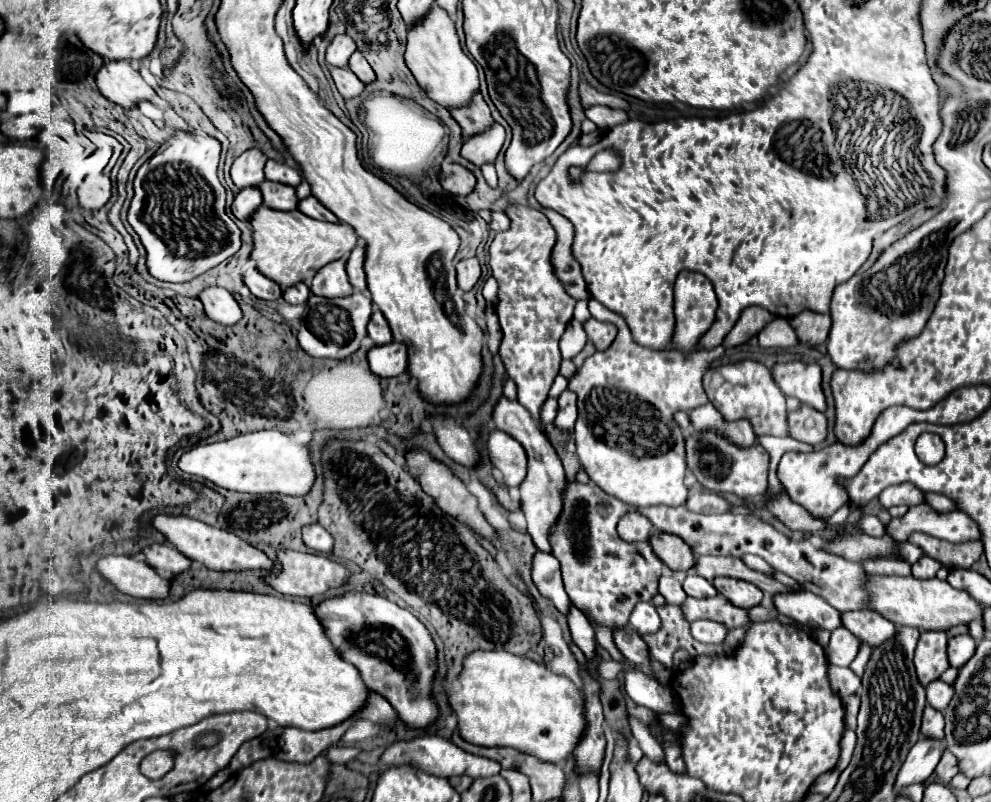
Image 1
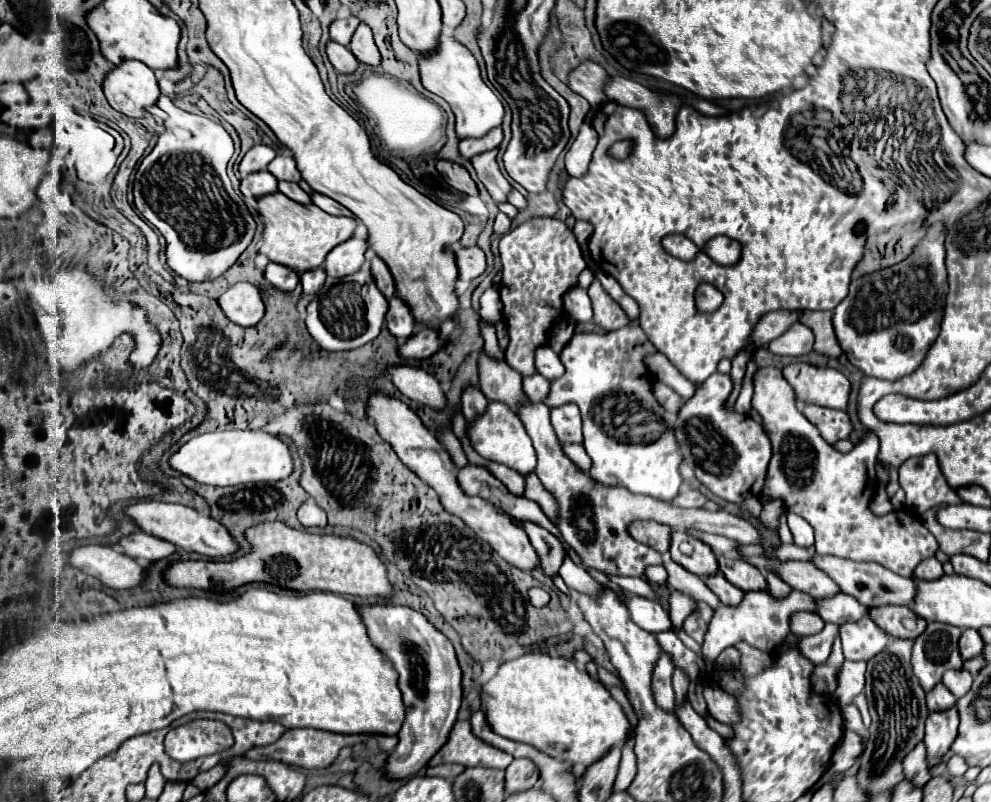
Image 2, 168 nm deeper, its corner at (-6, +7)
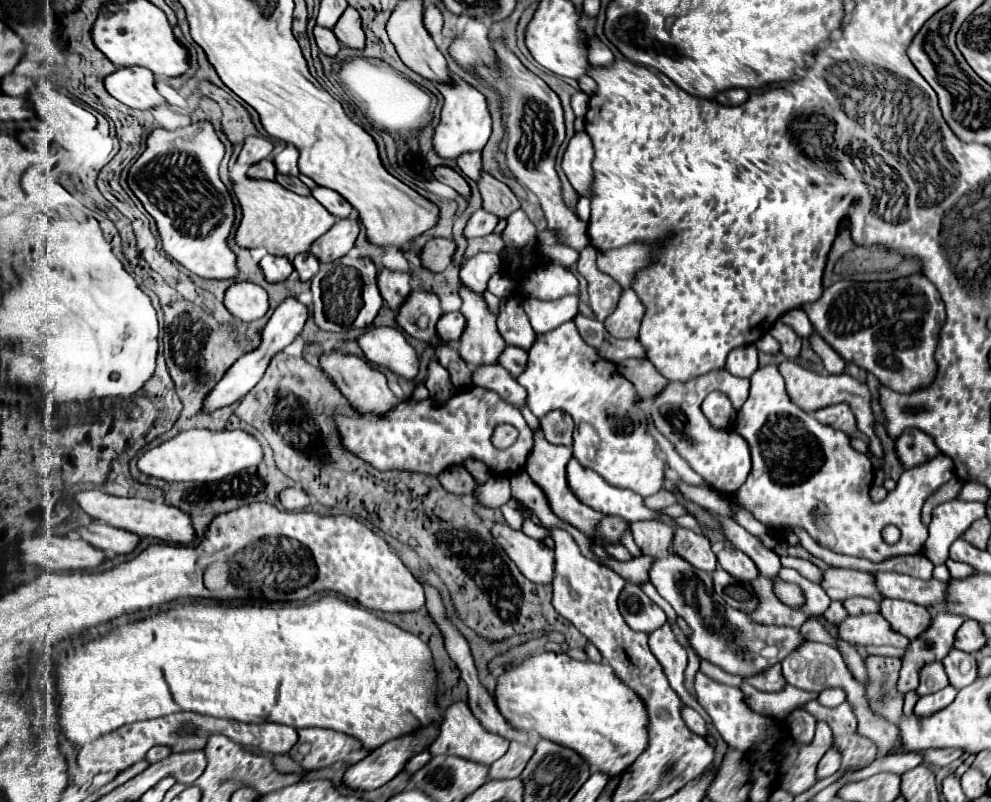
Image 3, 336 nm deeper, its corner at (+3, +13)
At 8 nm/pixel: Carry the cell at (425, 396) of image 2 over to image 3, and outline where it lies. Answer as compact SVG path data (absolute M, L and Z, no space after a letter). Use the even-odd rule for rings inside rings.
M377 327L367 329L357 339L359 347L363 349L363 355L369 363L387 367L391 373L415 379L419 373L419 357L415 349L405 341L399 329L393 327Z

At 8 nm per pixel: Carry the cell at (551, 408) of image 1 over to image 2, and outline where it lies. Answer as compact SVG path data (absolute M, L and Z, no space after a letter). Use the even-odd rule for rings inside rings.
M540 373L522 377L522 387L524 387L526 397L530 401L538 401L538 403L542 401L542 397L546 397L546 391L550 391L550 383Z

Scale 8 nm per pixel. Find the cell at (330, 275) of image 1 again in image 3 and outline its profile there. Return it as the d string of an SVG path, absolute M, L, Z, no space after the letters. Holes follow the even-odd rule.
M339 219L323 237L319 237L311 245L311 253L321 261L321 263L331 263L333 259L345 257L359 235L359 223L351 219Z

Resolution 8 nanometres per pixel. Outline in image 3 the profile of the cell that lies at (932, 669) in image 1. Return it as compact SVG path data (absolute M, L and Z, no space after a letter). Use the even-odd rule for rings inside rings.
M937 611L933 613L931 625L919 635L917 639L911 639L905 655L903 655L903 667L899 677L899 691L909 693L915 691L919 685L919 671L925 663L943 661L945 655L953 649L955 633L961 627L963 617Z

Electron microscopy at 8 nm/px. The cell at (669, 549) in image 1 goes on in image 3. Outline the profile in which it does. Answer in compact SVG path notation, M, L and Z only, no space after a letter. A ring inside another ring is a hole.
M679 527L675 531L675 537L673 537L673 553L675 555L681 555L681 559L685 559L689 565L701 569L701 571L715 571L715 553L711 551L711 543L709 539L703 535L703 533L695 533L691 529L683 529ZM683 541L689 541L691 547L689 549L683 549Z

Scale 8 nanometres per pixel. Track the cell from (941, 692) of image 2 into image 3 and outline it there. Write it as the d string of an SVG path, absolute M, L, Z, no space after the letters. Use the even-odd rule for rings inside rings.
M929 663L921 669L921 683L917 687L917 695L919 697L931 695L935 691L941 691L947 685L949 685L949 681L947 681L947 675L943 671L943 665L941 663Z

